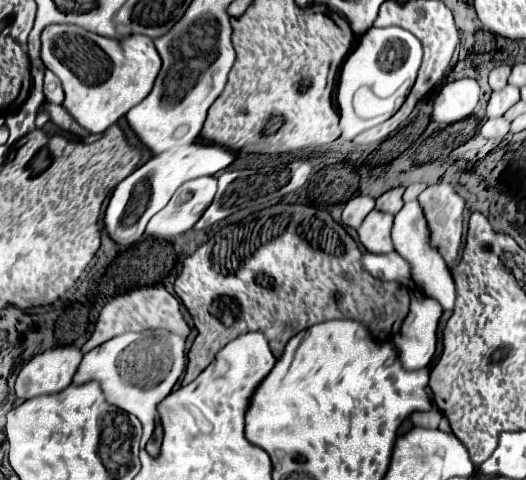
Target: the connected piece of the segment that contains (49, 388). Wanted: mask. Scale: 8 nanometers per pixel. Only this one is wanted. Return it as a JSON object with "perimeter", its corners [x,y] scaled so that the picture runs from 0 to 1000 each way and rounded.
{"perimeter":[[[133,721],[118,725],[118,733],[103,725],[65,742],[34,779],[30,825],[38,833],[57,833],[65,825],[118,817],[133,804],[152,750],[156,733]]]}

